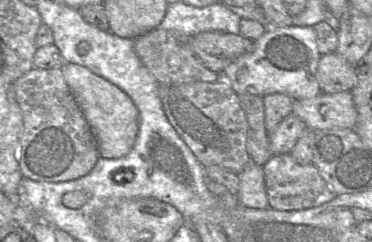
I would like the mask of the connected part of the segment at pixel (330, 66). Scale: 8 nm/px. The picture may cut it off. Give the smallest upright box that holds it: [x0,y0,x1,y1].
[317,52,356,93]

